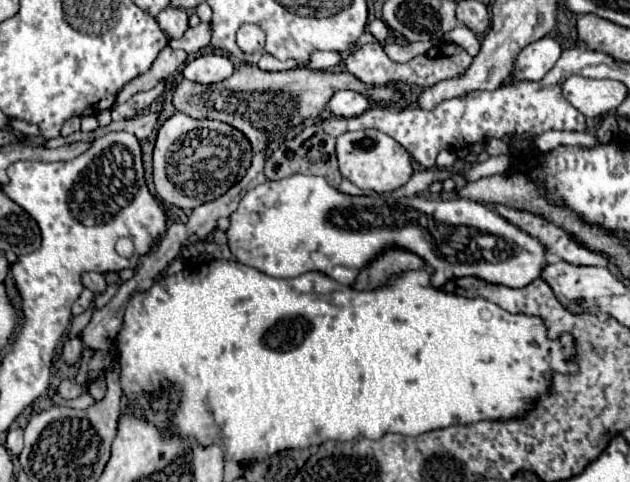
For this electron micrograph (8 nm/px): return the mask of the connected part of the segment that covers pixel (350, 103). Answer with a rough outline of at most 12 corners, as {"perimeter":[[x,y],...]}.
{"perimeter":[[343,89],[331,97],[337,117],[355,117],[369,109],[359,91]]}

